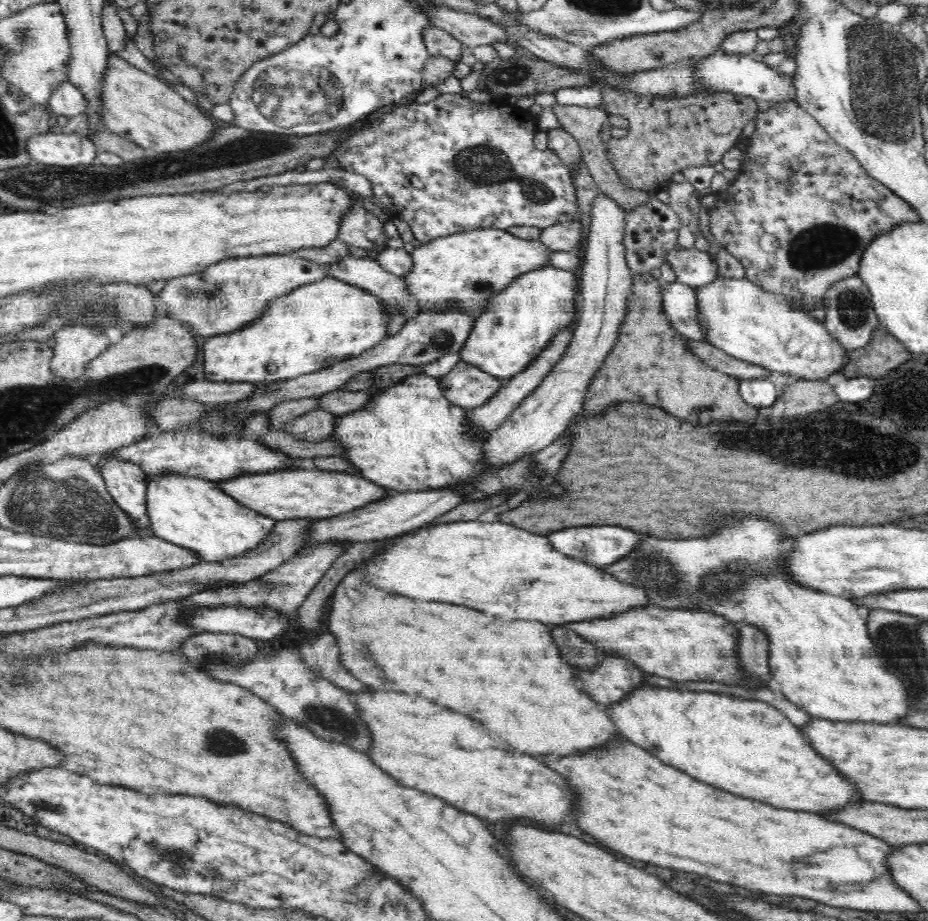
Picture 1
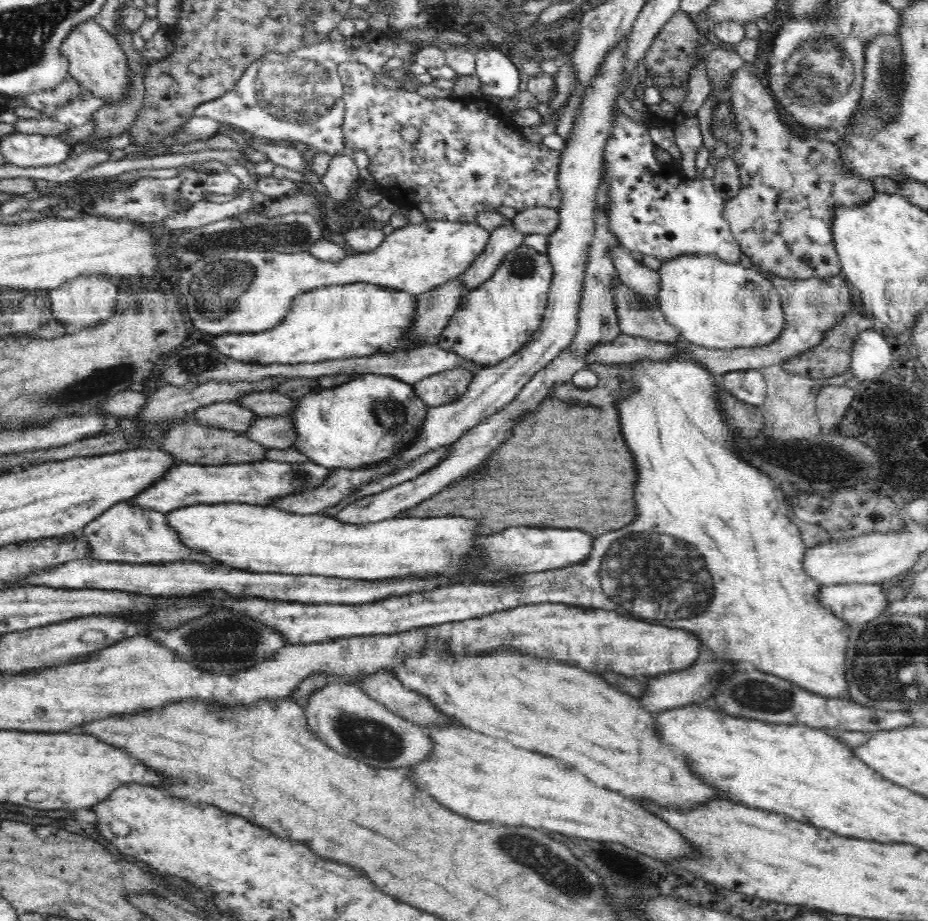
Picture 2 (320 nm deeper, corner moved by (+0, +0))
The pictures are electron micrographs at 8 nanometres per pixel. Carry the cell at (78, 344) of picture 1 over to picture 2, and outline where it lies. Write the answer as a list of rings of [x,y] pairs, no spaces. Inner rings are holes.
[[[80,276],[76,280],[60,285],[56,290],[50,290],[52,315],[64,326],[96,326],[106,324],[116,310],[118,284],[102,276]]]

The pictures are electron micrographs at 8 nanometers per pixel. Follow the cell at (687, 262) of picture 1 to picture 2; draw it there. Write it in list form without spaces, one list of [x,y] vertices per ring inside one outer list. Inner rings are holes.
[[[621,111],[615,116],[603,152],[603,162],[606,163],[605,178],[609,180],[609,203],[605,215],[610,232],[619,244],[629,251],[655,256],[662,262],[688,255],[716,257],[717,260],[734,264],[740,262],[740,245],[733,237],[728,221],[721,216],[725,199],[718,196],[712,179],[689,179],[683,170],[673,165],[661,165],[653,155],[654,148],[655,144],[645,123],[638,123]]]

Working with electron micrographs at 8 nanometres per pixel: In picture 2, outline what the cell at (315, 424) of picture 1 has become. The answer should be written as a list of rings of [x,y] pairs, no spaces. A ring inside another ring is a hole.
[[[287,415],[257,417],[242,434],[265,446],[266,449],[278,450],[294,446],[295,438],[298,437],[294,419],[288,418]]]

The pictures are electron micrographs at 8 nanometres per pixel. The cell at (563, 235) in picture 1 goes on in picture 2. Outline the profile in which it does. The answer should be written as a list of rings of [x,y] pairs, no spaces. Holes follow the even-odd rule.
[[[534,207],[518,212],[512,221],[514,227],[524,236],[533,234],[548,236],[557,229],[559,214],[557,209]]]

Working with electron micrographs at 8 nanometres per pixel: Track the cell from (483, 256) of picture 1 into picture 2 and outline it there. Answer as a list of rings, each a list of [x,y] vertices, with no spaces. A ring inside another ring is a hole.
[[[424,221],[422,224],[406,224],[399,229],[394,229],[394,231],[384,237],[384,240],[380,243],[378,248],[374,250],[347,254],[344,258],[339,261],[325,261],[315,256],[312,256],[309,251],[306,252],[295,252],[295,253],[279,253],[273,250],[252,250],[247,248],[235,248],[234,250],[218,250],[214,256],[208,256],[208,258],[203,258],[195,263],[192,263],[186,268],[186,272],[182,272],[182,278],[180,278],[180,294],[184,298],[184,306],[194,322],[194,326],[202,332],[208,332],[208,334],[228,334],[228,333],[255,333],[262,332],[265,330],[270,330],[272,326],[278,326],[282,322],[285,315],[289,314],[292,309],[292,302],[295,296],[308,292],[314,289],[319,289],[320,287],[332,286],[332,285],[343,285],[344,283],[357,283],[357,282],[368,282],[373,285],[378,285],[388,289],[396,289],[405,293],[413,294],[413,296],[418,297],[420,293],[426,293],[432,289],[438,288],[440,285],[447,284],[448,281],[454,280],[456,277],[466,272],[466,269],[471,266],[472,261],[480,254],[484,248],[486,248],[486,243],[489,239],[489,230],[482,228],[478,222],[474,223],[457,223],[452,221]]]

